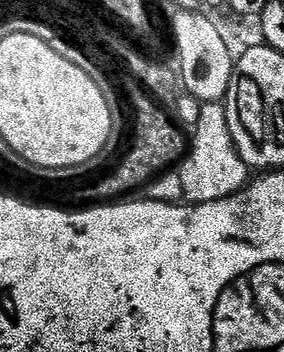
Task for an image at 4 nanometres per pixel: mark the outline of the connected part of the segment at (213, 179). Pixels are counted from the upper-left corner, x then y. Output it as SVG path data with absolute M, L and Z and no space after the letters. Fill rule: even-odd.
M219 101L203 103L200 120L193 127L194 140L192 142L191 139L187 156L179 165L180 188L183 194L181 197L187 203L205 204L220 201L240 192L250 182L252 170L236 146L224 106Z

